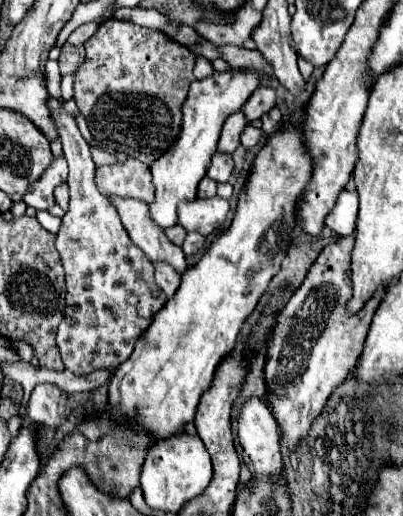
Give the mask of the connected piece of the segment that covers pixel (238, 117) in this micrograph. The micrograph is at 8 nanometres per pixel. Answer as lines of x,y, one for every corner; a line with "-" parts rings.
239,110
235,114
231,114
225,124
223,124
223,130
221,130
221,138
219,138
219,148
217,150
223,150
223,152
233,152
237,146
239,146
239,136
243,132
243,128
247,126
247,118
245,118
245,112

